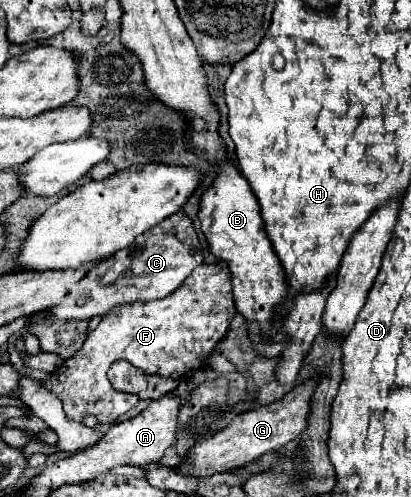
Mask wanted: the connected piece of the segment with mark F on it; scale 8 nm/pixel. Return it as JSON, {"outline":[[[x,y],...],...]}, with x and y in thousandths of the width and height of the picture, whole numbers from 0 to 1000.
{"outline":[[[550,527],[491,531],[448,563],[438,584],[423,584],[389,608],[282,616],[219,668],[200,704],[127,748],[107,777],[151,805],[165,841],[185,841],[190,849],[204,833],[229,833],[248,853],[268,853],[336,813],[336,797],[292,789],[263,769],[258,748],[273,728],[307,720],[360,753],[384,748],[404,761],[443,761],[462,744],[487,740],[516,712],[526,692],[550,676],[569,632],[574,620]]]}

